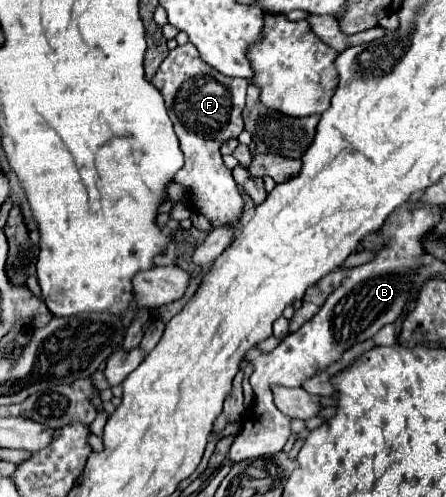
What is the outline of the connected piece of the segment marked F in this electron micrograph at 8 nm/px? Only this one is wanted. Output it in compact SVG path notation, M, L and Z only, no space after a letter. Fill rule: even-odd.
M186 43L168 53L152 77L152 83L166 101L168 115L174 123L174 131L186 159L174 181L186 185L186 189L196 195L196 205L192 209L206 215L214 227L238 223L242 215L242 197L230 169L226 169L222 163L220 145L232 137L238 137L244 129L242 109L248 81L242 77L222 75L200 59L200 53L192 43Z

